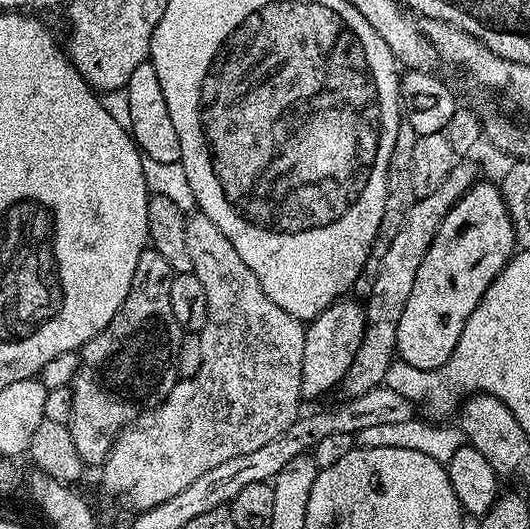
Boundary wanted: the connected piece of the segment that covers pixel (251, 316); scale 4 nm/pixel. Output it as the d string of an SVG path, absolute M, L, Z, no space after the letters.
M193 212L186 217L185 223L187 224L187 249L191 256L193 274L199 276L199 284L203 284L203 292L207 292L207 324L203 324L203 328L199 332L203 344L203 364L199 364L199 372L194 378L178 380L164 400L142 414L135 424L126 426L113 441L111 452L100 467L100 470L102 469L102 488L107 493L122 498L133 509L129 510L133 512L150 510L155 508L155 504L163 504L163 500L171 500L171 496L183 492L183 488L187 488L187 484L193 483L198 476L203 476L203 472L223 464L223 460L231 460L231 456L243 456L243 452L255 452L255 448L263 448L263 444L267 444L271 440L275 440L275 436L287 432L287 428L291 428L293 421L302 413L301 381L303 380L303 340L305 339L306 323L291 316L291 312L283 312L283 308L279 308L279 304L275 304L269 299L267 292L263 292L263 284L259 284L259 280L255 280L255 272L251 272L251 268L247 268L247 264L243 264L239 252L235 252L235 244L231 244L231 240L227 240L227 236L223 236L223 232L219 232L219 224L215 224L215 220L211 220L206 214Z

